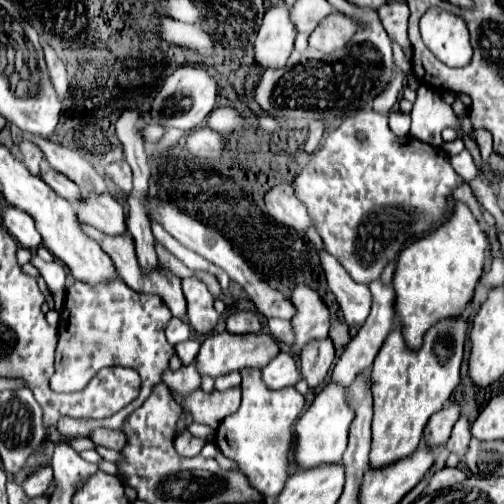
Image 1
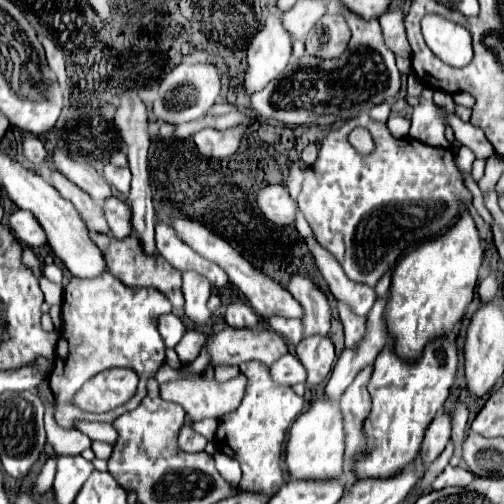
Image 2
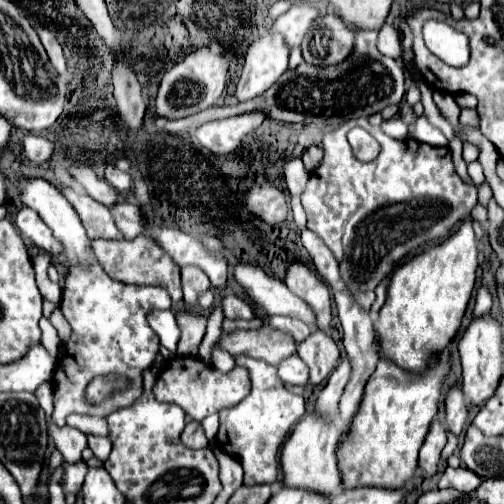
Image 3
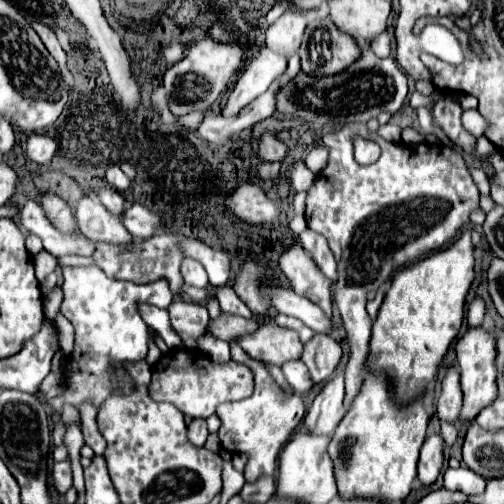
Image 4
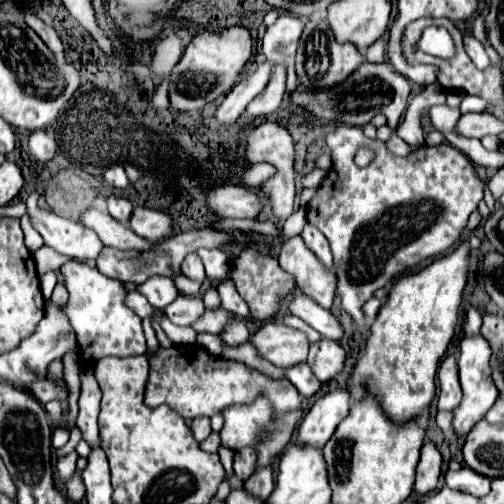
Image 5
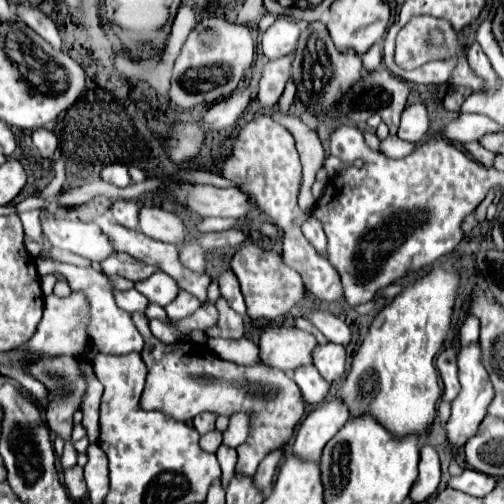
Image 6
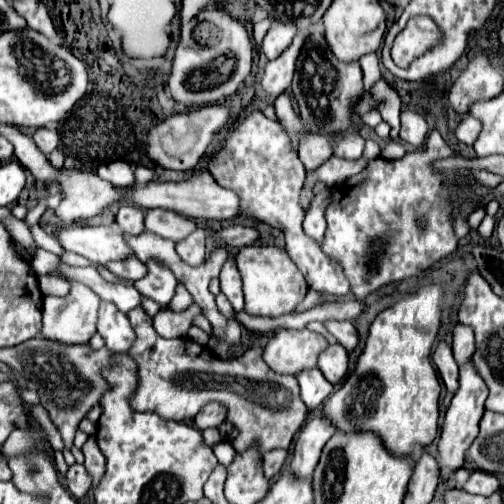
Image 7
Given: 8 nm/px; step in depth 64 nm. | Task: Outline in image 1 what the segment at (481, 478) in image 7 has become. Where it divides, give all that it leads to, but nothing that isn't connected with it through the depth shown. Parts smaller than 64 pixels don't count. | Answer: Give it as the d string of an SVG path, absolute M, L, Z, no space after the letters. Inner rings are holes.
M442 468L436 470L432 476L428 476L428 490L440 490L440 488L450 488L452 484L458 484L460 480L464 480L466 474L460 468Z

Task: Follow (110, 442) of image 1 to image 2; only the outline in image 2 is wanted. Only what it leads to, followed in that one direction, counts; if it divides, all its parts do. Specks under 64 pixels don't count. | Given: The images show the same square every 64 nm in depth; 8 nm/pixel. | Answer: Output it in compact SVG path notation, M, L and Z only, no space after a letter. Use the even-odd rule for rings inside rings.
M76 424L76 428L80 432L84 432L90 440L108 442L110 446L114 446L116 440L118 440L118 434L116 434L112 424Z

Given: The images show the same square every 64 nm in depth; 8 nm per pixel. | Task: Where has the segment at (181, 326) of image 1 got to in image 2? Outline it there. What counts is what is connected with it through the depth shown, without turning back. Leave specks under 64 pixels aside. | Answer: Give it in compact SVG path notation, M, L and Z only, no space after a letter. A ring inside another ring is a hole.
M176 316L162 318L162 322L160 322L158 328L160 328L160 334L164 336L164 342L166 342L168 348L174 348L182 340L182 336L186 334L184 322L180 318L176 318Z

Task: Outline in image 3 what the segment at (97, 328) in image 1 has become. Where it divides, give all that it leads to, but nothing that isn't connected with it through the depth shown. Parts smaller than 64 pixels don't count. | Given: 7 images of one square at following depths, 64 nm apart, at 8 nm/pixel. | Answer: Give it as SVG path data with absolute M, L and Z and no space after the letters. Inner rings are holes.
M96 266L92 272L70 268L62 290L60 310L72 326L72 334L62 346L66 360L58 360L54 370L52 420L58 427L66 425L68 414L76 412L106 418L116 410L132 406L142 396L142 374L154 366L160 352L160 340L148 324L148 314L152 310L170 310L170 306L170 296L164 292L164 288L116 282L100 266ZM108 372L128 376L132 380L132 388L112 396L112 400L106 400L100 406L84 408L84 390L88 382L94 376Z

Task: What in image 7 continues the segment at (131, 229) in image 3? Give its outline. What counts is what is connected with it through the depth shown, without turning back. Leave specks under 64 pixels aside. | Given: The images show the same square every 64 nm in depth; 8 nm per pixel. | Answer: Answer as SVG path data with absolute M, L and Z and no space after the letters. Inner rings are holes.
M156 208L156 210L148 210L148 214L144 218L144 228L148 232L168 238L172 242L180 242L196 228L196 224L194 224L194 220L184 218L176 212Z

